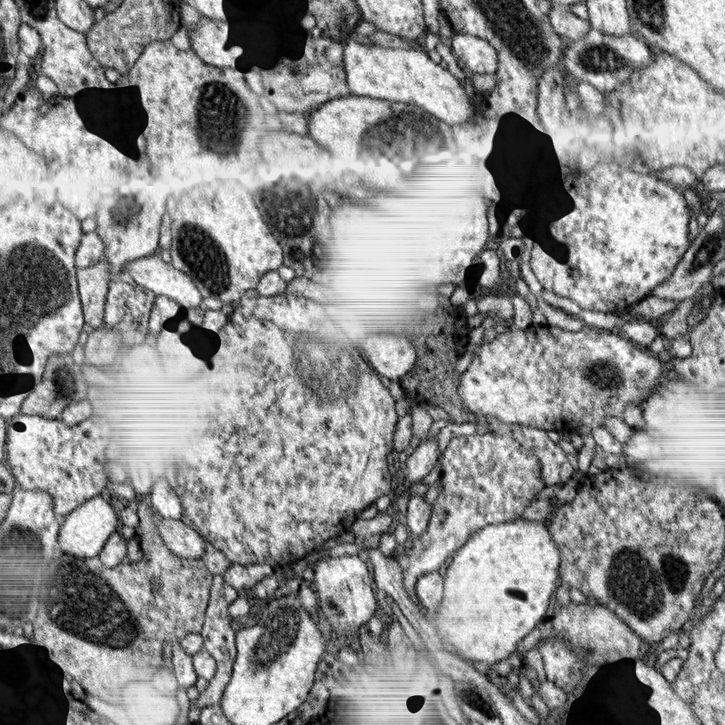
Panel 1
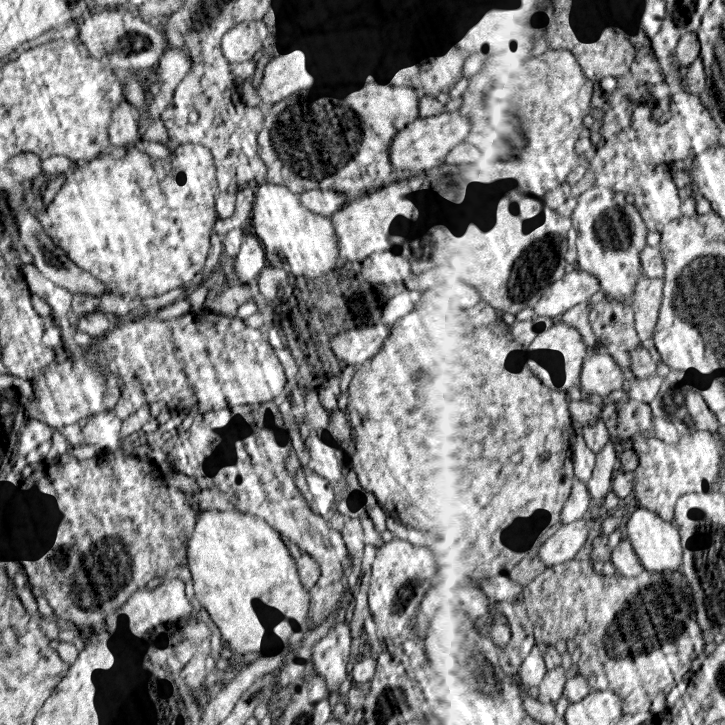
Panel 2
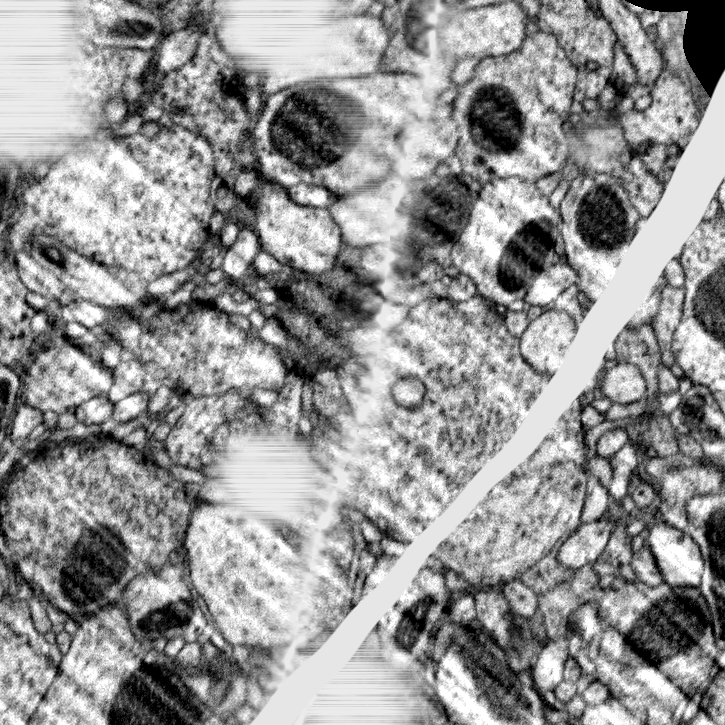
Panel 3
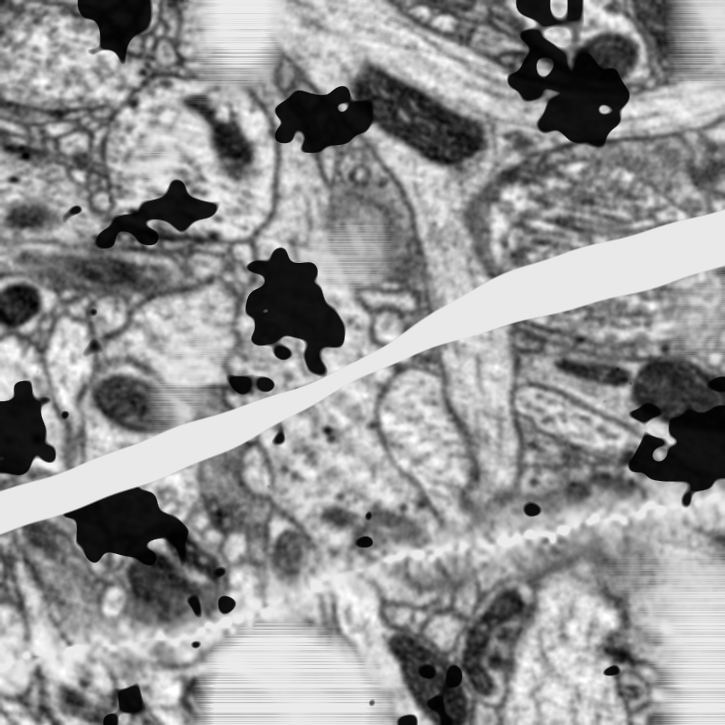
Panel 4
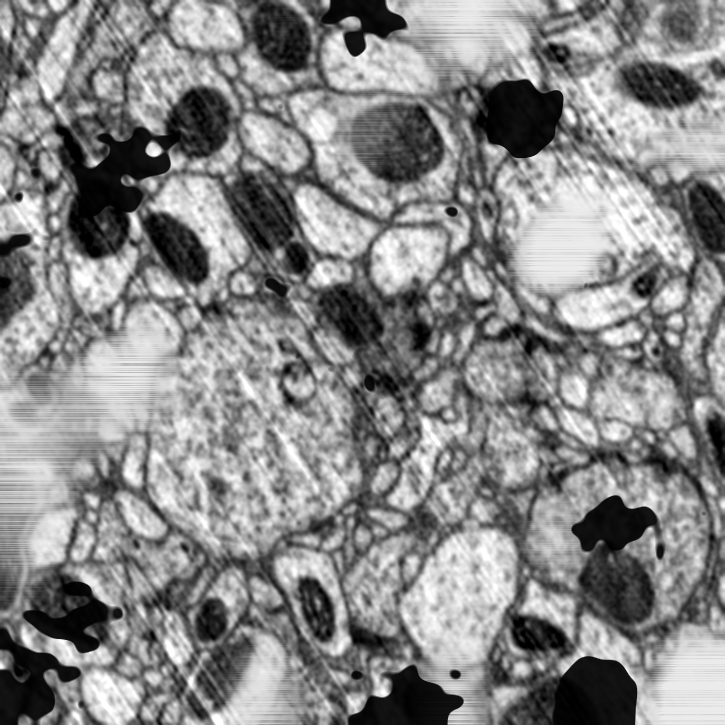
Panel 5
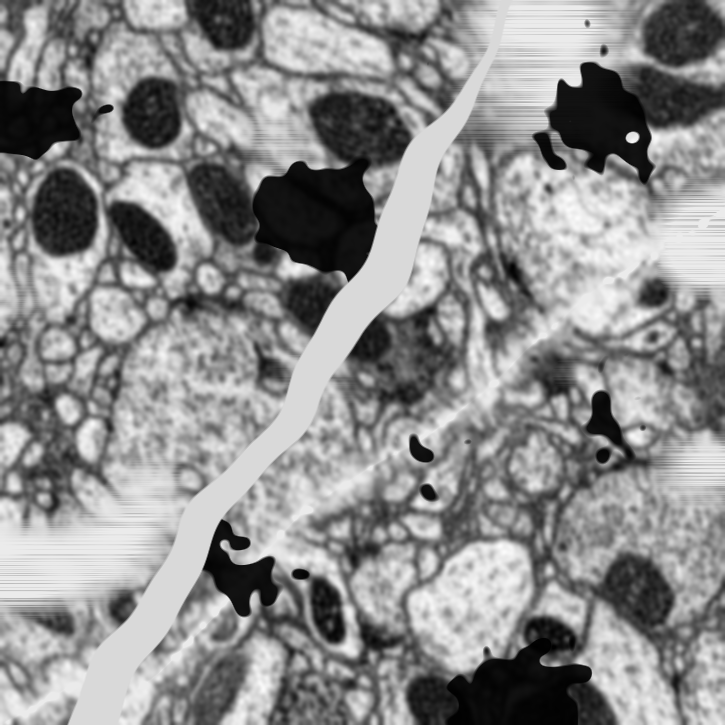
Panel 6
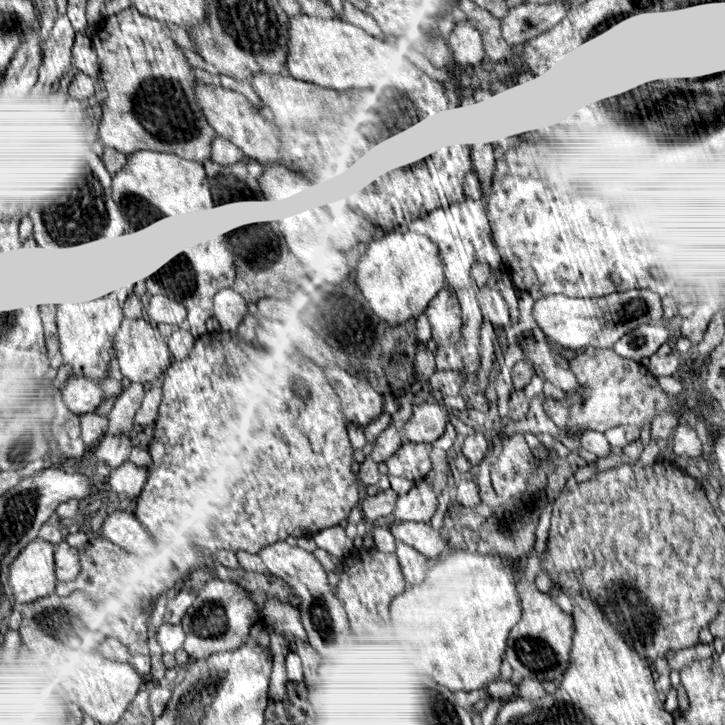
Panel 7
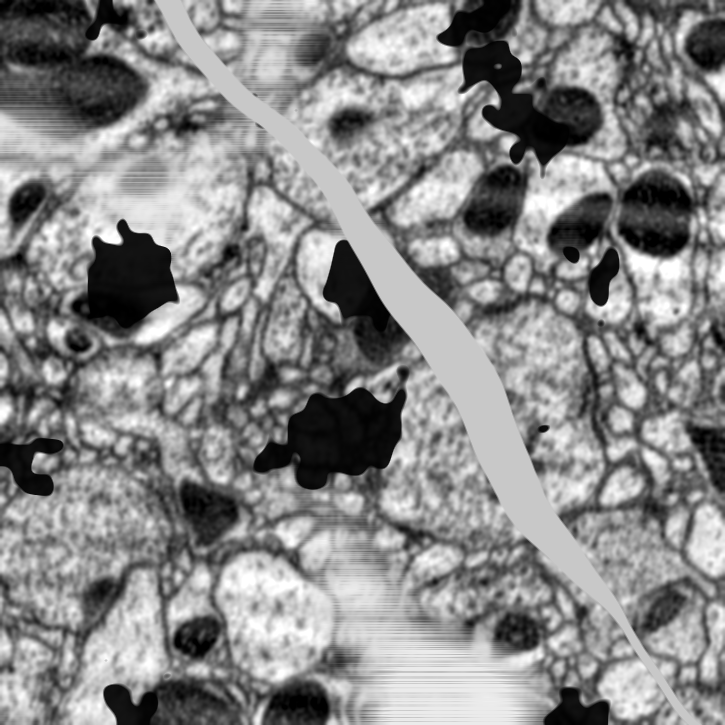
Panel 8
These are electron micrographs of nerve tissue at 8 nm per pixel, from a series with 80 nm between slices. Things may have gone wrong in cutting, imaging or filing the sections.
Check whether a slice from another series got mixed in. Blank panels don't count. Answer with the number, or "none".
4

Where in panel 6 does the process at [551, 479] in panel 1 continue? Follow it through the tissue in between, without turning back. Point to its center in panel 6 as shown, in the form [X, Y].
[537, 468]

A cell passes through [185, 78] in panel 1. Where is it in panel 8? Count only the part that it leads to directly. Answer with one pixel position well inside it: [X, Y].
[577, 114]

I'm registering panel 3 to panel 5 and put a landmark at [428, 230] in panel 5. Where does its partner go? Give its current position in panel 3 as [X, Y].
[289, 211]

